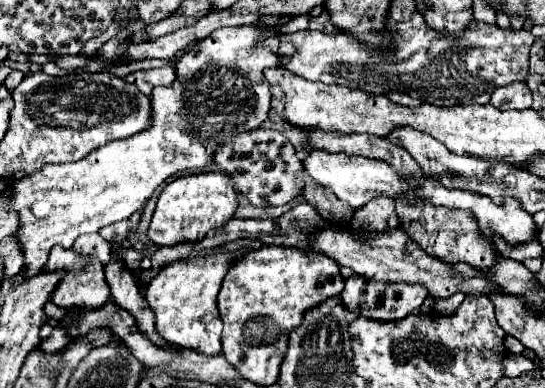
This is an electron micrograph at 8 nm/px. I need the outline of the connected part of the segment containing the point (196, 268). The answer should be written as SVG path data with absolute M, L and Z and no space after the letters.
M225 252L213 254L203 260L181 260L167 264L147 286L145 300L149 308L155 312L155 330L157 334L173 342L181 348L189 348L201 352L205 356L221 354L221 320L217 312L217 292L221 288L221 280L229 270L233 258L243 256L241 252Z

